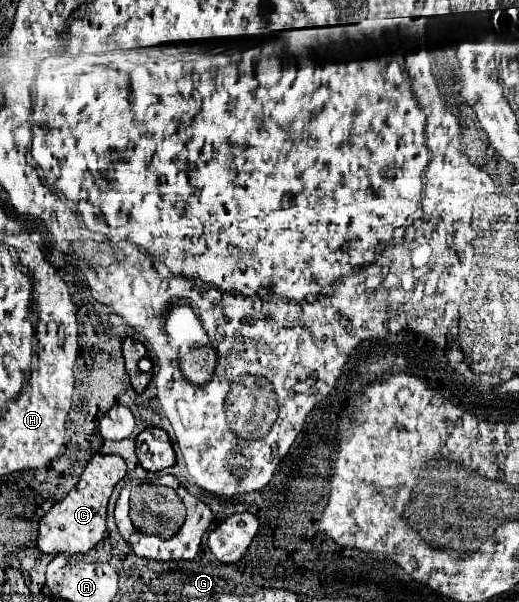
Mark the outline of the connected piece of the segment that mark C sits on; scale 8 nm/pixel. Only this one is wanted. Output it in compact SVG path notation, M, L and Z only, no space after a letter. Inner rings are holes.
M95 454L95 456L89 460L85 472L81 474L79 486L75 486L61 502L57 502L57 504L41 518L41 522L39 522L37 548L39 548L41 552L45 552L45 554L51 554L51 556L57 556L57 554L61 554L61 552L65 552L65 554L87 554L89 550L93 550L93 548L103 540L103 536L105 536L107 502L109 502L109 496L111 496L115 484L123 480L125 470L127 470L127 466L125 466L125 460L123 460L121 456L115 456L115 454Z

